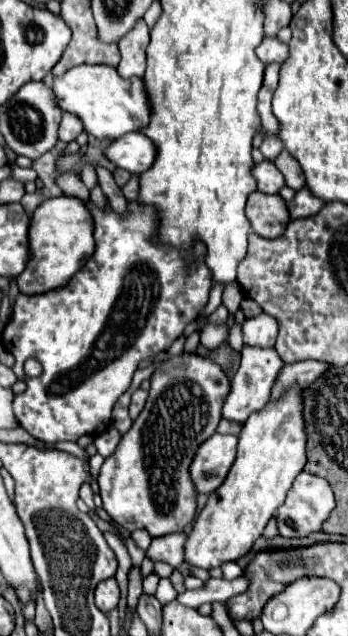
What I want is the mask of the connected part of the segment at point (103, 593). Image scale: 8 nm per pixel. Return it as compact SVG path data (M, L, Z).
M111 577L111 579L105 579L103 583L99 583L99 587L95 589L95 605L107 613L111 609L115 609L119 605L119 585L117 585L117 579Z

